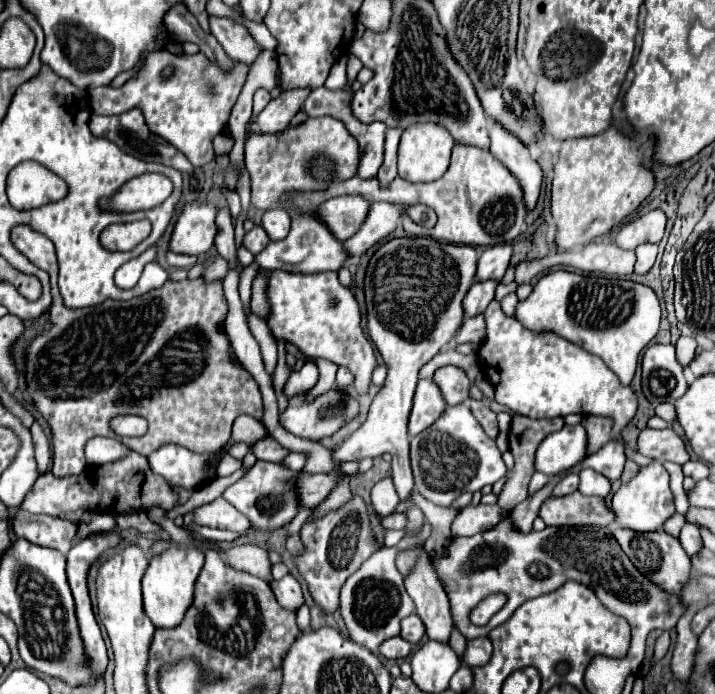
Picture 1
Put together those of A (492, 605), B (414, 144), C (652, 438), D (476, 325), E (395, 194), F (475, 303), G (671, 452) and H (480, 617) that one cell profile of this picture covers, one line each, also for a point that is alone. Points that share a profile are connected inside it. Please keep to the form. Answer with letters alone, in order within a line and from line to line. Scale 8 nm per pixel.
A H
B
C G
D
E
F

